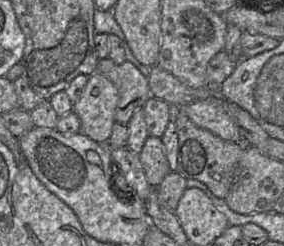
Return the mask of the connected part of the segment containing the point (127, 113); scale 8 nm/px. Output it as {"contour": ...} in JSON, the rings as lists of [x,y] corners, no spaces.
{"contour":[[[99,59],[97,72],[109,79],[116,87],[119,102],[115,110],[115,122],[127,125],[139,108],[143,108],[151,96],[148,78],[129,61],[115,64],[111,59]]]}

